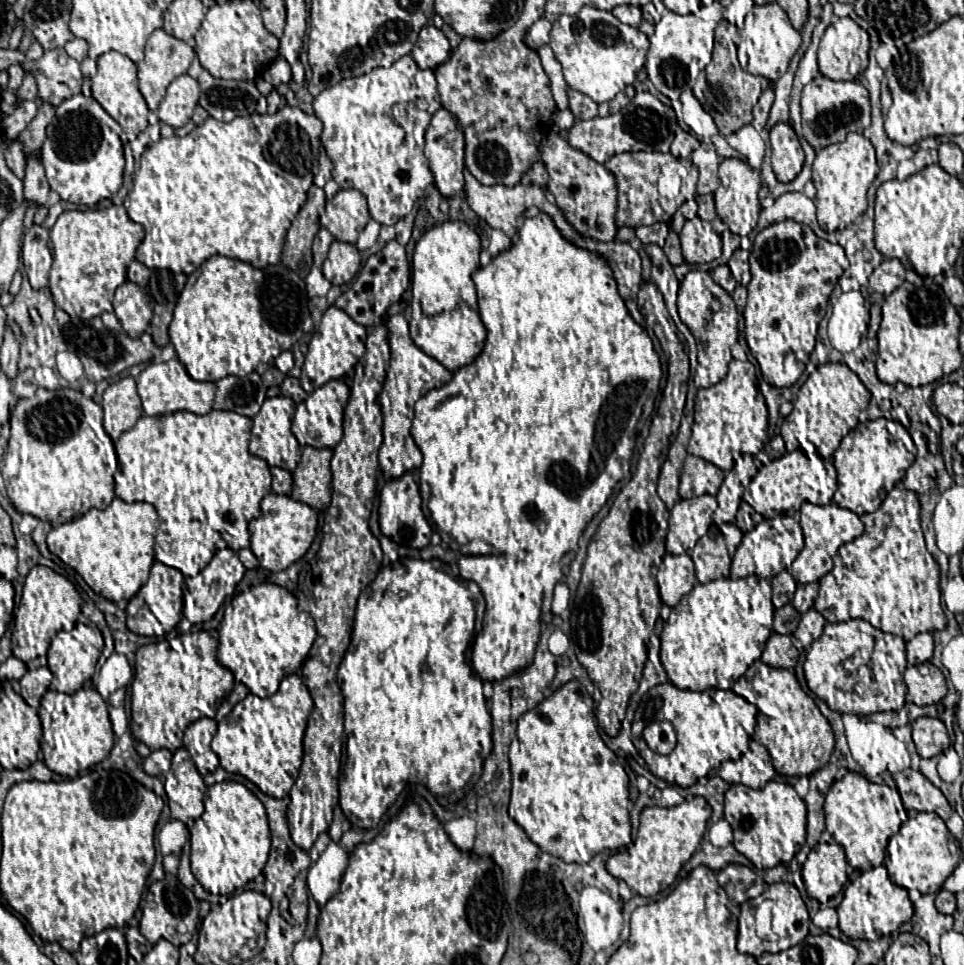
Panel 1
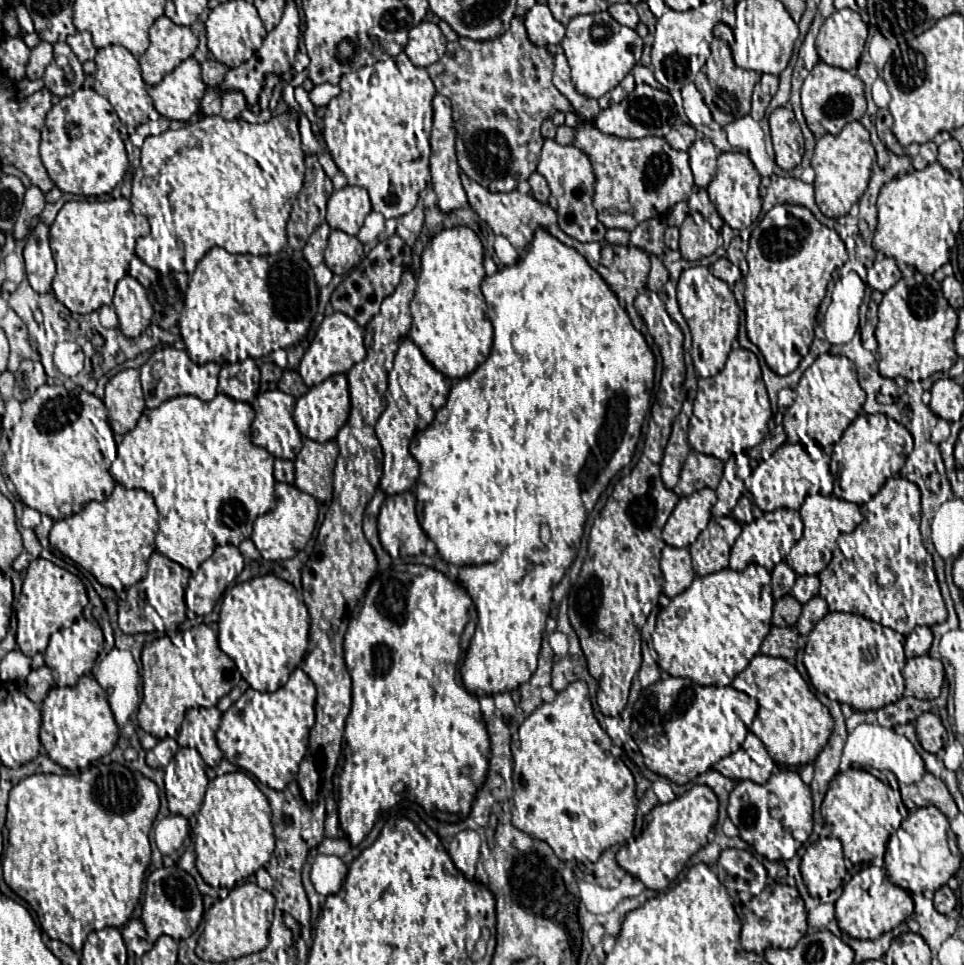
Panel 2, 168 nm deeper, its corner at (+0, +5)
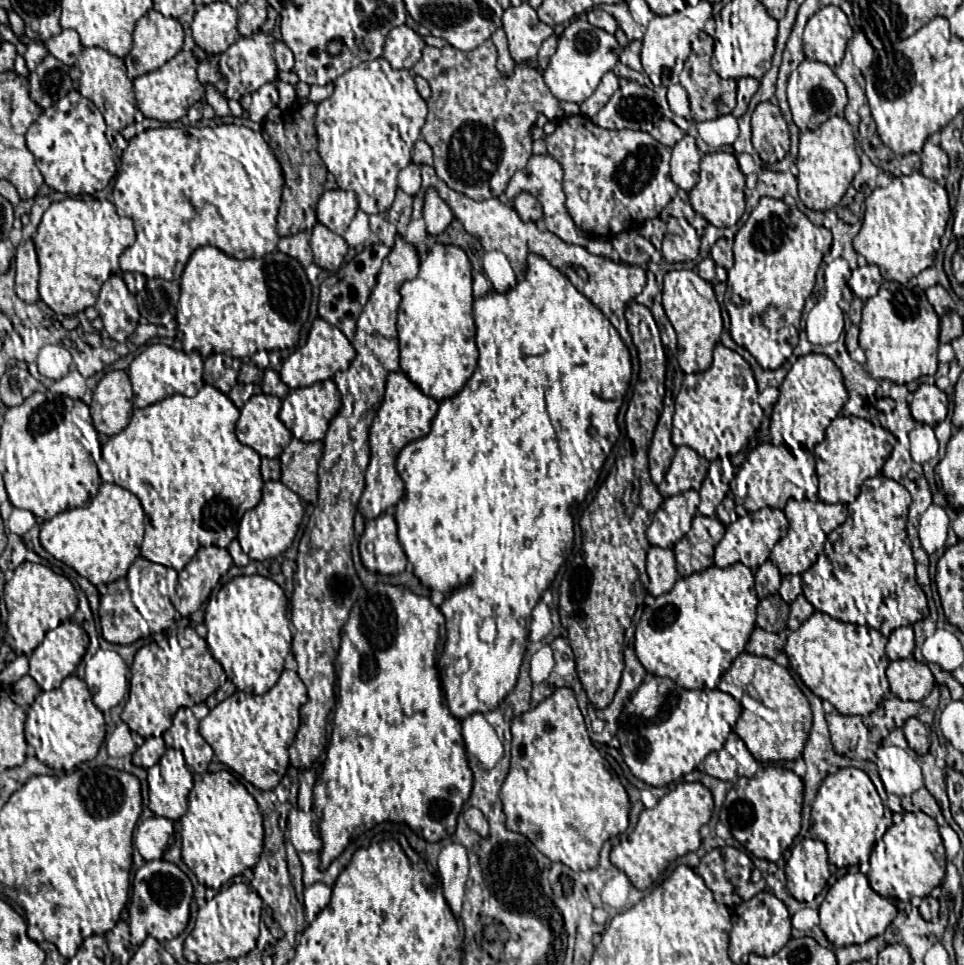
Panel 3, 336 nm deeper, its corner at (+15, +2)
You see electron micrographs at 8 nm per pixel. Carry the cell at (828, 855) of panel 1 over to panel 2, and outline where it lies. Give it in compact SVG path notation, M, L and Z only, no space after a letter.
M819 838L806 849L801 858L800 871L811 896L825 898L837 890L847 874L837 838Z

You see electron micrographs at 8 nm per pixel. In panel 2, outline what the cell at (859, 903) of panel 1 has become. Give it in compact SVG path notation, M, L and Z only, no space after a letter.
M869 866L861 872L857 872L843 888L841 898L835 902L837 908L837 922L843 932L847 932L853 938L879 938L881 934L893 930L899 926L914 910L914 902L911 896L889 882L883 868Z

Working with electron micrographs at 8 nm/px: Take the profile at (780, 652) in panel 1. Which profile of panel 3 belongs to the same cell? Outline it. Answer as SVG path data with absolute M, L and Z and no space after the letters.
M756 627L746 643L746 651L752 655L762 655L762 657L770 657L776 659L776 655L782 651L780 645L780 637L776 633L768 633L760 627Z

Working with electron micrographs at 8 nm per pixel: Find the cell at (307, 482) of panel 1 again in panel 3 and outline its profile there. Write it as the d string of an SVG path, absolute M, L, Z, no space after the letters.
M292 439L280 455L282 483L308 504L316 505L318 500L318 461L322 447L322 441L304 443Z

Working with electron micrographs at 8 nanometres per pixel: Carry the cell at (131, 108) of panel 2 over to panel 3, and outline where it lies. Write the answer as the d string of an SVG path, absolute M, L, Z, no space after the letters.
M88 47L88 49L82 49L82 53L80 53L78 69L82 71L80 93L86 99L90 99L100 109L100 113L104 115L107 124L106 137L112 145L114 136L124 127L132 125L134 115L136 115L136 97L134 97L132 81L126 77L126 65L120 57L108 53L100 47Z

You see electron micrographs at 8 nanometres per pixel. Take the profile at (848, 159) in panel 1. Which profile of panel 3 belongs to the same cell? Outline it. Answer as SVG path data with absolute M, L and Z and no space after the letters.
M832 117L824 121L816 131L804 131L800 135L800 153L796 159L798 167L798 193L800 201L814 211L828 211L840 203L854 175L860 169L856 155L856 139L852 125L844 117Z

